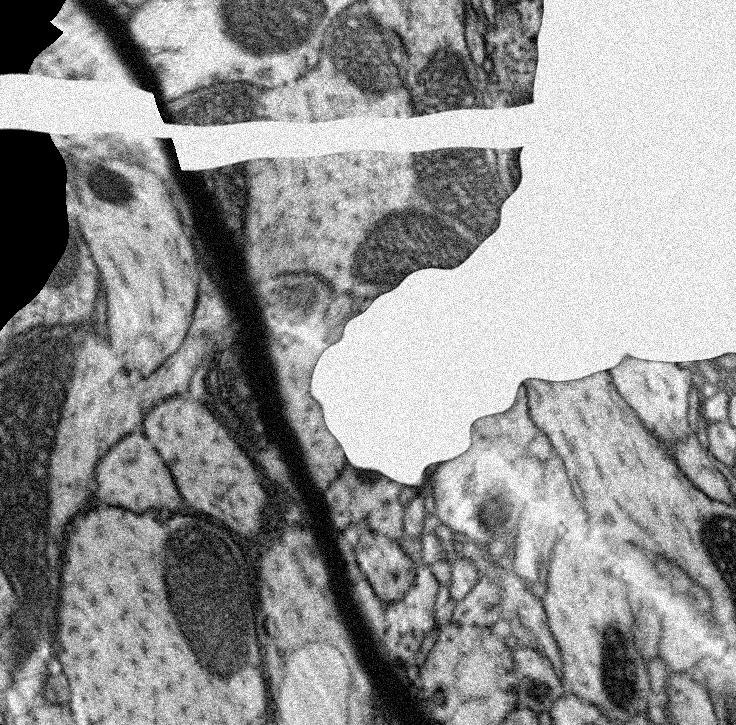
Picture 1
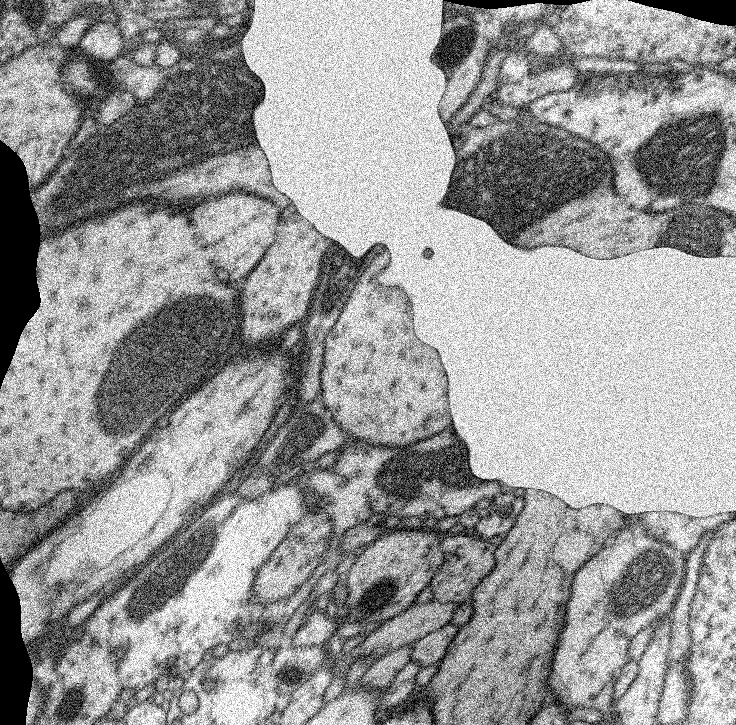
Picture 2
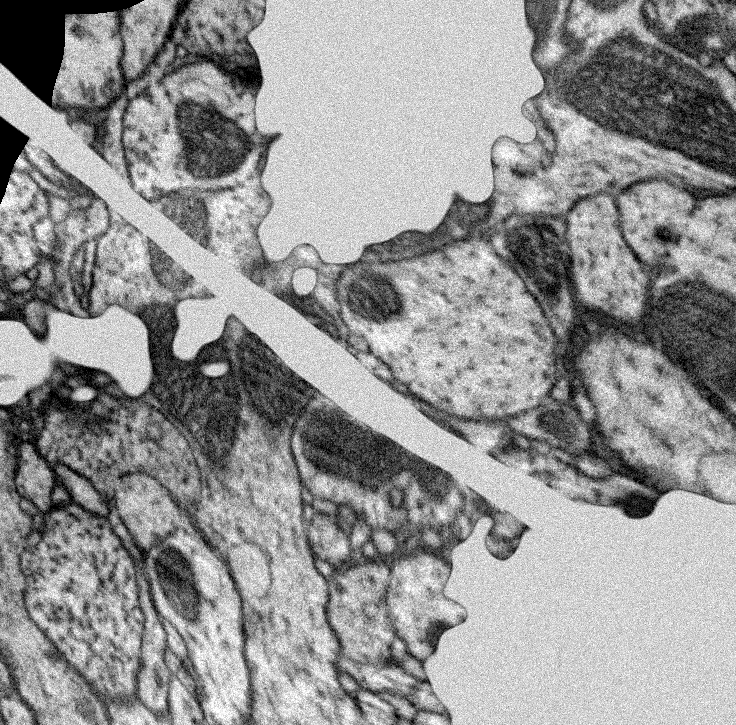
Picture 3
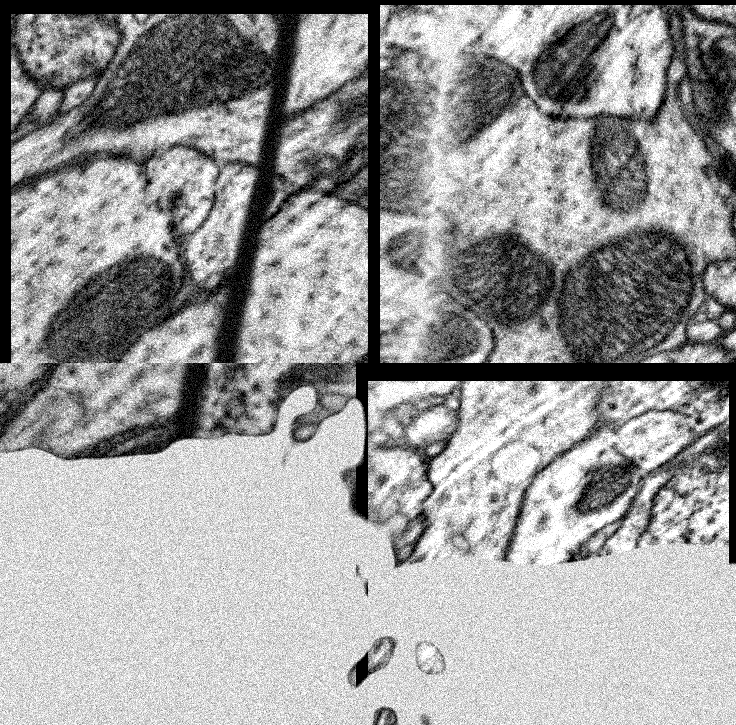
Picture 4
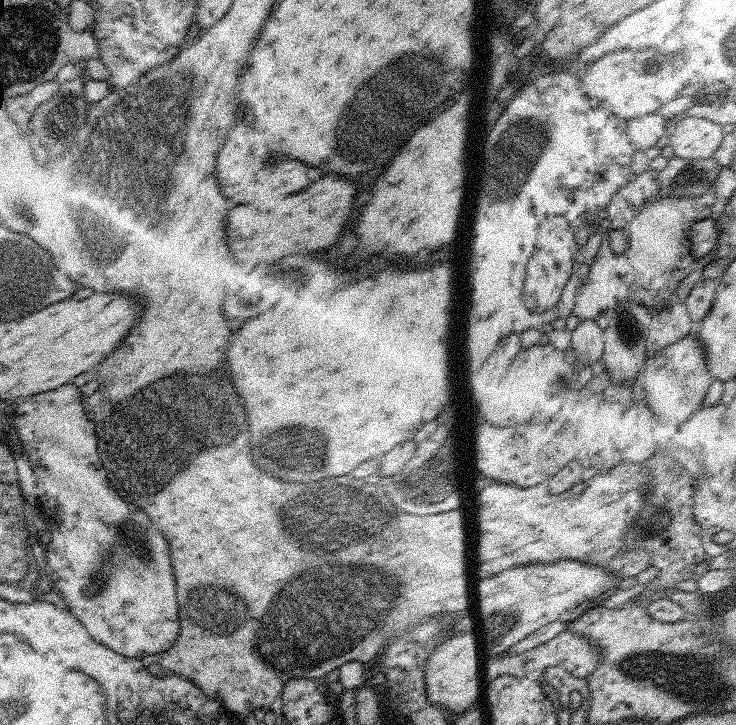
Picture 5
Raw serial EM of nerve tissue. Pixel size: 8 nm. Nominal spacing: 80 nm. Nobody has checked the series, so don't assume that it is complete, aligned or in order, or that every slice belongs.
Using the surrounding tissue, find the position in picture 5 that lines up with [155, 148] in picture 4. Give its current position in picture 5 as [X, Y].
[230, 131]

